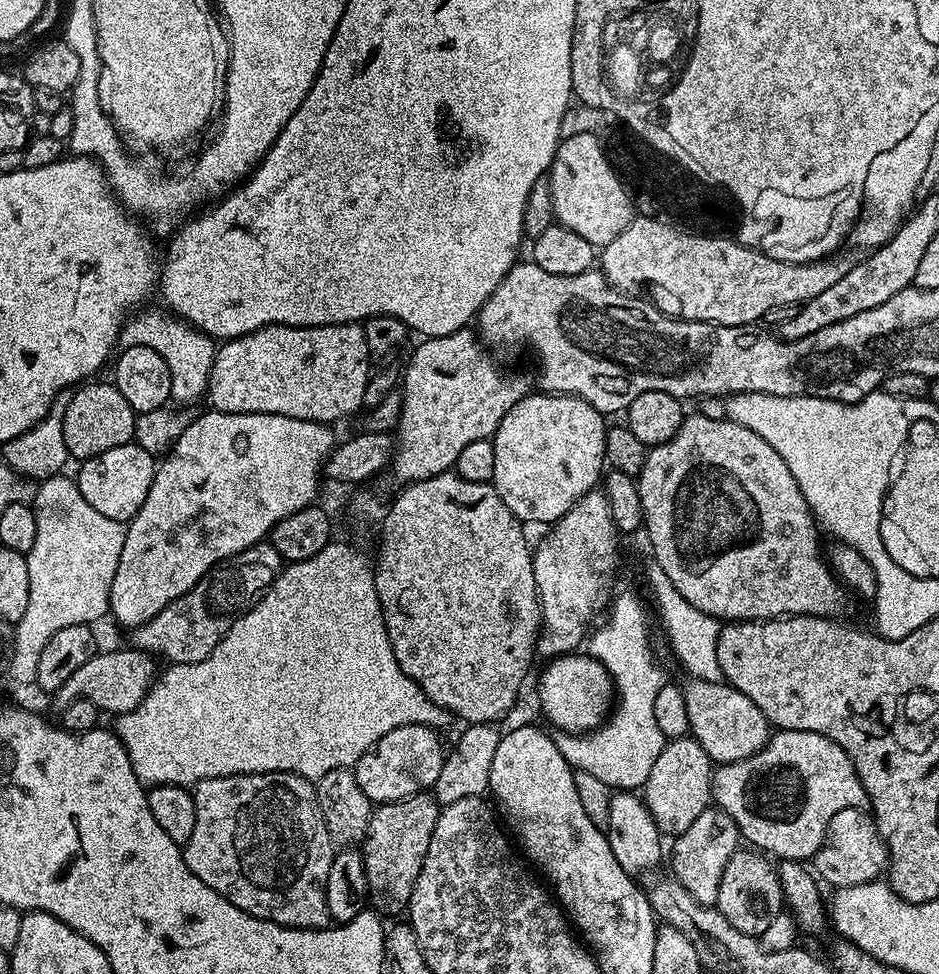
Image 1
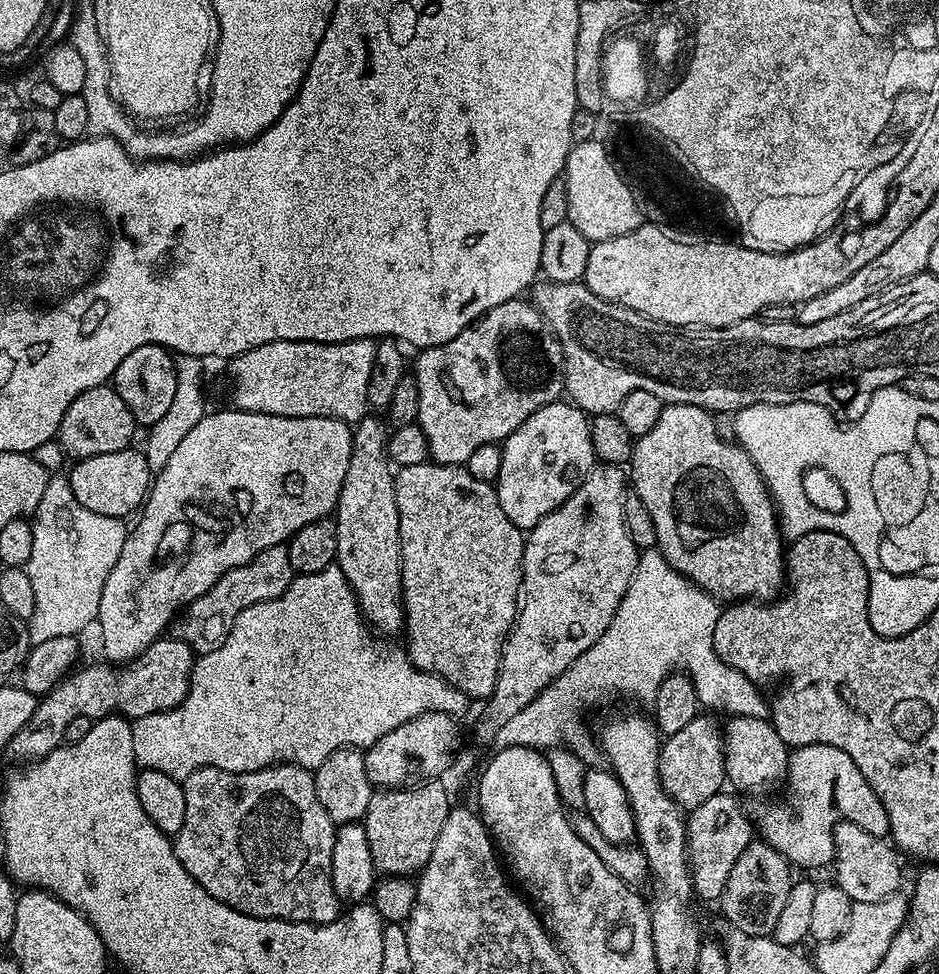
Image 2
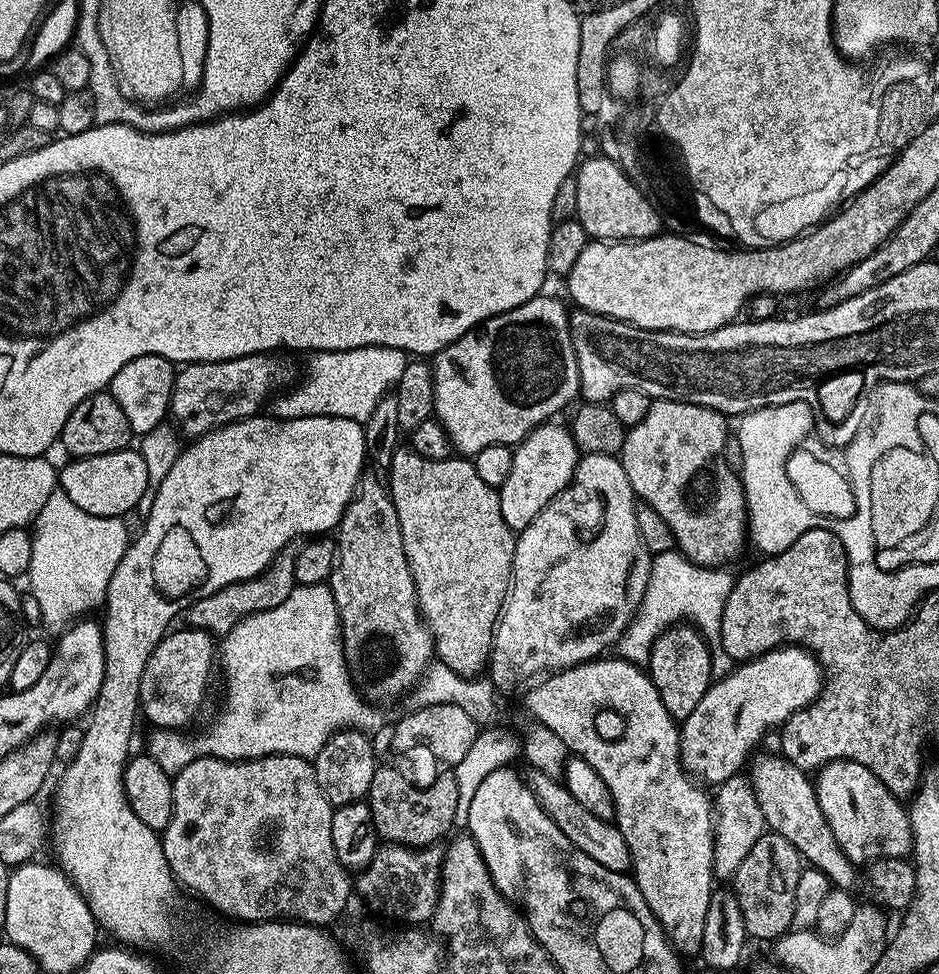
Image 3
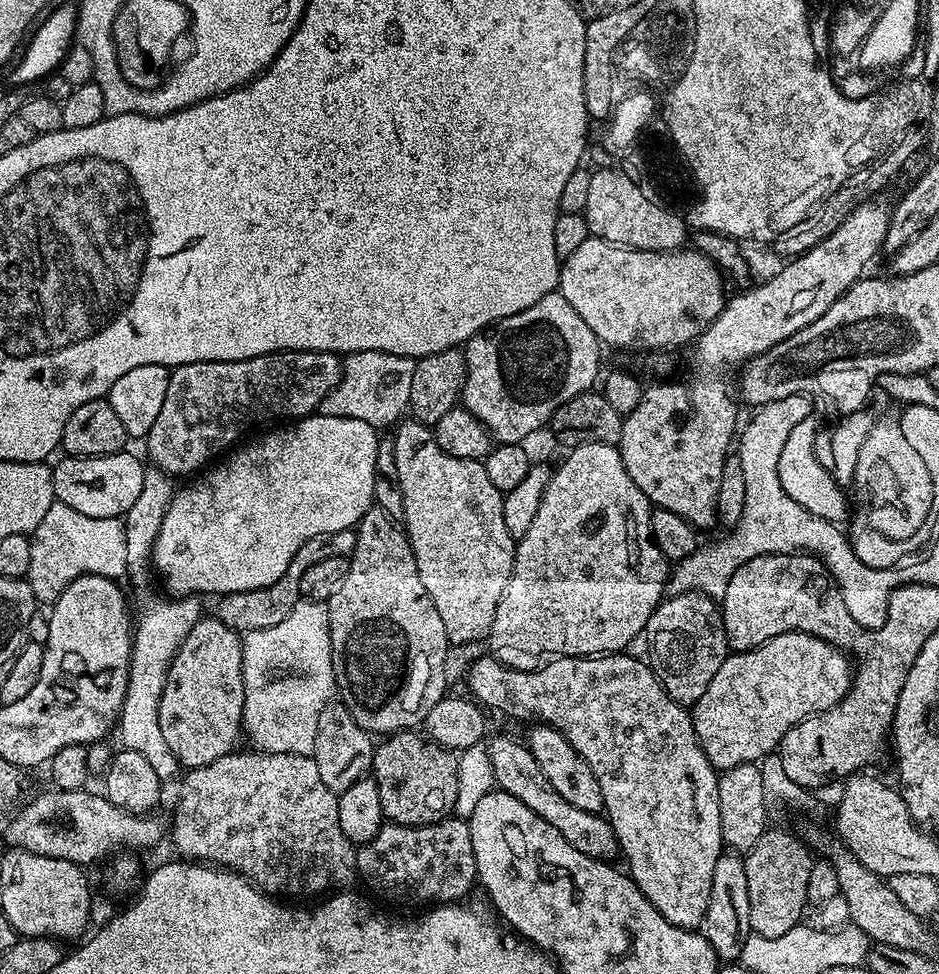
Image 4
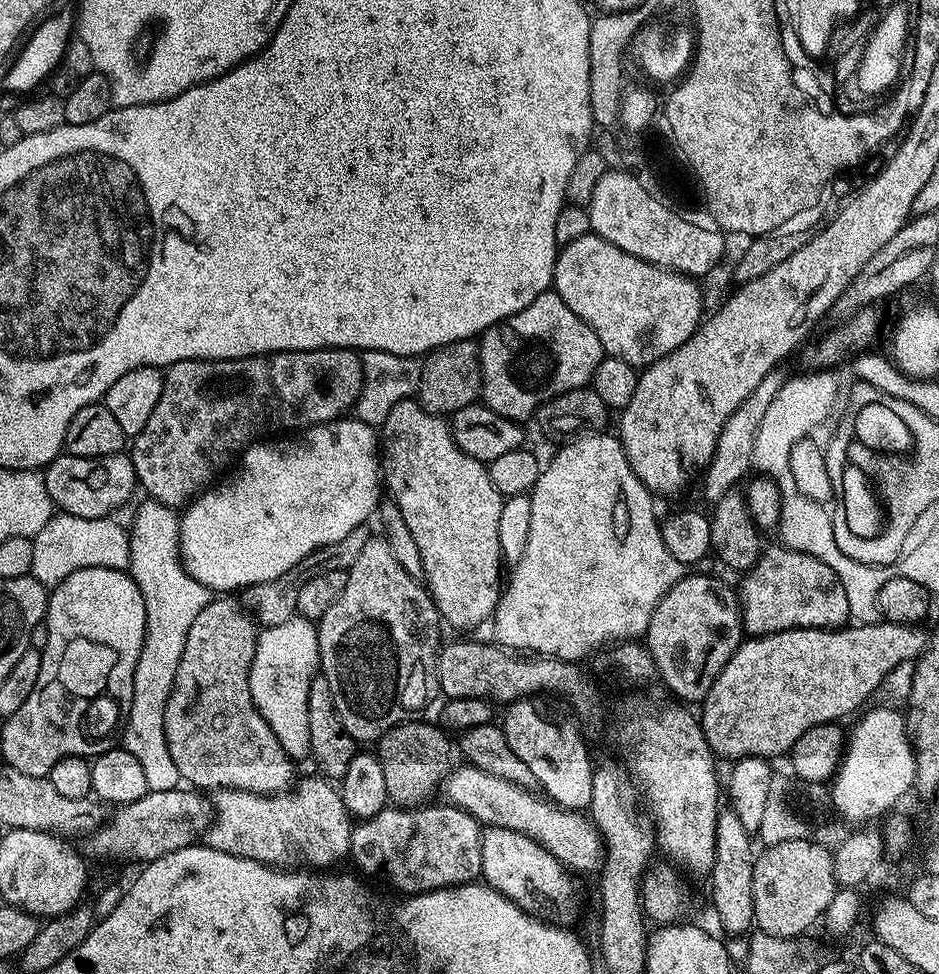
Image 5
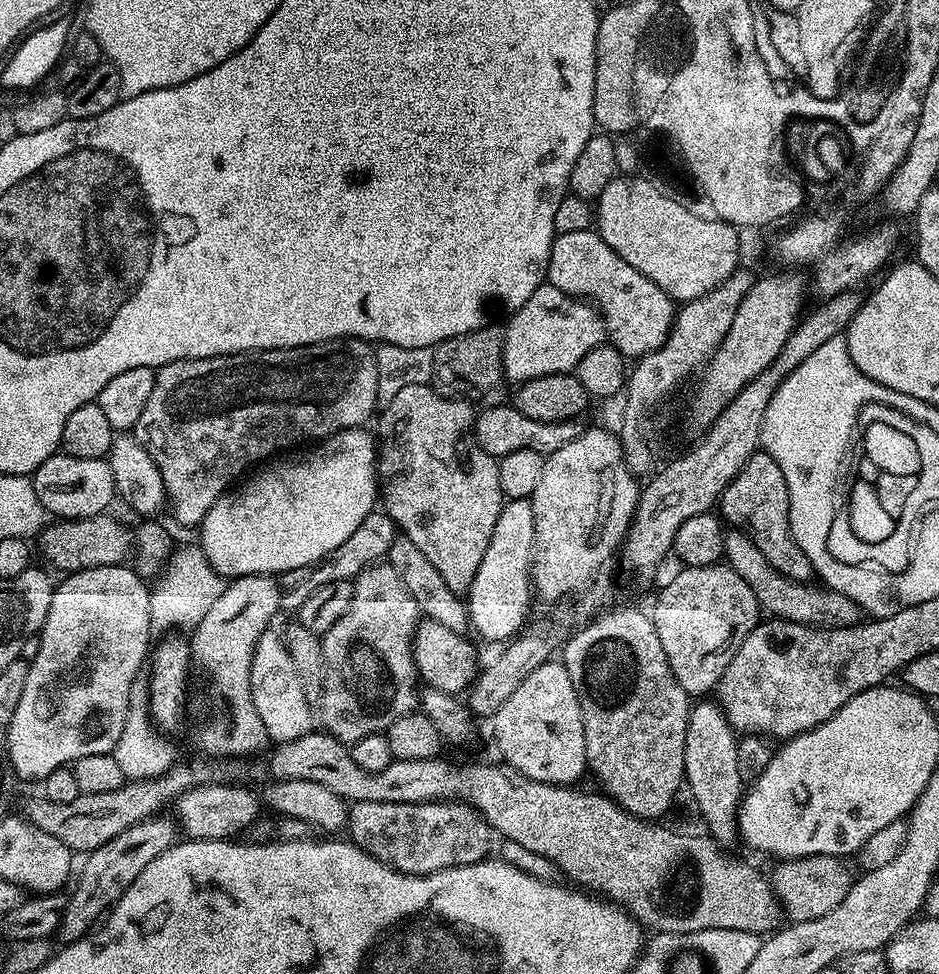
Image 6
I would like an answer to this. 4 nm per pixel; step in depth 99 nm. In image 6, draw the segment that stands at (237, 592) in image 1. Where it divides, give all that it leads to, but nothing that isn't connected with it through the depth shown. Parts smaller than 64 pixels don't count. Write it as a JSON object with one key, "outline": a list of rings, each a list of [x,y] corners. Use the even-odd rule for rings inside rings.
{"outline":[[[373,510],[364,519],[362,526],[358,526],[358,530],[354,530],[354,534],[350,534],[350,538],[342,542],[342,546],[338,546],[338,550],[334,550],[316,564],[307,564],[305,568],[295,568],[279,577],[281,609],[285,613],[287,611],[295,613],[302,606],[302,602],[306,602],[306,598],[310,598],[310,594],[314,594],[318,586],[326,586],[326,582],[355,581],[359,573],[368,565],[383,561],[397,539],[396,523],[388,517],[388,513],[383,510]]]}

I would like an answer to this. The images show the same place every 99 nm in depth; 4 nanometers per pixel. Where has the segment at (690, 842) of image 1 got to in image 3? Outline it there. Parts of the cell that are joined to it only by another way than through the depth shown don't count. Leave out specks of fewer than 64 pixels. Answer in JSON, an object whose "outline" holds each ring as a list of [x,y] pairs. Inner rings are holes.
{"outline":[[[737,774],[722,782],[714,792],[714,862],[712,874],[717,881],[728,882],[736,875],[738,866],[742,866],[746,854],[754,847],[754,842],[762,838],[766,825],[762,818],[762,806],[758,806],[758,798],[752,789],[752,781],[747,775]]]}

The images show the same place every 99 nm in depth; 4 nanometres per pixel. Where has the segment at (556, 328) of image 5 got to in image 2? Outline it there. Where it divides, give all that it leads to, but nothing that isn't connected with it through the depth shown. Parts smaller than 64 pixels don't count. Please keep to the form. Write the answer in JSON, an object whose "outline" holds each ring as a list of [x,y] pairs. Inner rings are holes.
{"outline":[[[527,299],[507,300],[464,328],[450,342],[425,348],[416,360],[414,375],[418,386],[416,423],[426,434],[429,457],[437,464],[467,465],[478,446],[500,444],[534,410],[555,404],[565,395],[564,355],[558,338],[535,305]]]}

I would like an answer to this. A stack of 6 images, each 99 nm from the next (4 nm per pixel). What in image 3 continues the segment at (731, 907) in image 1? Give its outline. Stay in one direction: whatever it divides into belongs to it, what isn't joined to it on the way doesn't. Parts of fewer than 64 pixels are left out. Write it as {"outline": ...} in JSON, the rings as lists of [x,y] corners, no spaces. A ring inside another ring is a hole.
{"outline":[[[768,830],[762,838],[758,838],[758,842],[754,842],[750,854],[746,854],[742,866],[738,866],[730,881],[730,887],[738,898],[738,910],[742,910],[744,928],[753,941],[775,942],[792,928],[794,894],[801,869],[800,852],[794,850],[782,834]]]}

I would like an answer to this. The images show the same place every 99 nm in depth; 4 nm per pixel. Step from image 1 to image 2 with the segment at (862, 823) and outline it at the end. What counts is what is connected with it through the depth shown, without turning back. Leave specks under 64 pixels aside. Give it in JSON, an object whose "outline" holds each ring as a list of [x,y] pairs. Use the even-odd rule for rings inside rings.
{"outline":[[[842,820],[832,829],[834,845],[834,884],[848,894],[853,904],[862,902],[882,902],[882,898],[897,895],[900,889],[899,851],[885,837],[866,834],[862,826],[849,820]]]}

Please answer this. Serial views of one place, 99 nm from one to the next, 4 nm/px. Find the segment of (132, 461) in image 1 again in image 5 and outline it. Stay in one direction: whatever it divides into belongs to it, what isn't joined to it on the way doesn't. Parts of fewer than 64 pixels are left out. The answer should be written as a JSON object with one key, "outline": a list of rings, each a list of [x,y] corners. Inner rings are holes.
{"outline":[[[61,454],[50,461],[42,475],[53,505],[61,513],[78,518],[111,517],[115,513],[112,511],[122,507],[131,498],[132,491],[137,491],[138,488],[132,457],[128,454],[98,458]]]}

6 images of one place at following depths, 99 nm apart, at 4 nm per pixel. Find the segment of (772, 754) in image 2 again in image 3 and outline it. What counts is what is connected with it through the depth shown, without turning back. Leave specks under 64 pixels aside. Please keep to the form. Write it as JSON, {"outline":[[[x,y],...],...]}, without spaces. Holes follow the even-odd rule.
{"outline":[[[775,755],[760,756],[757,760],[755,757],[750,764],[752,789],[758,798],[758,806],[762,806],[765,825],[771,831],[782,834],[782,838],[786,838],[786,842],[790,842],[790,846],[794,846],[794,850],[798,850],[811,867],[821,871],[832,886],[837,889],[854,889],[857,865],[838,846],[834,832],[830,830],[830,822],[826,822],[818,806],[809,773],[791,764],[783,755]]]}

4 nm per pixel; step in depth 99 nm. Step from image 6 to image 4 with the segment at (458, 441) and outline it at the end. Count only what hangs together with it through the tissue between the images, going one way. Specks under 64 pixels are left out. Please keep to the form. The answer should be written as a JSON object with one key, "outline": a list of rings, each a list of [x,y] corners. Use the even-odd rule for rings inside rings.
{"outline":[[[404,418],[395,425],[394,431],[396,436],[391,437],[391,442],[396,481],[402,490],[402,528],[412,547],[422,585],[433,600],[453,645],[483,641],[489,635],[502,590],[506,590],[512,563],[516,560],[517,541],[506,530],[505,493],[491,484],[481,461],[454,458],[443,452],[429,425]]]}

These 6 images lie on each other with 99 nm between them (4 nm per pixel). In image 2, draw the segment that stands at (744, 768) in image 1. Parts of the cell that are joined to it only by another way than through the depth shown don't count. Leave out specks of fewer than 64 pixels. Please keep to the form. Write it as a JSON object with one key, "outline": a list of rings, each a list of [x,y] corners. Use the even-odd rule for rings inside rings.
{"outline":[[[811,744],[791,749],[787,784],[789,794],[796,799],[796,805],[793,808],[766,805],[760,812],[758,836],[774,846],[774,850],[778,850],[778,854],[785,856],[788,863],[797,869],[820,868],[823,864],[833,863],[832,829],[842,820],[862,826],[866,834],[889,835],[886,810],[878,794],[870,790],[870,782],[866,782],[862,770],[854,766],[854,758],[850,758],[846,750],[838,750],[838,746]]]}

